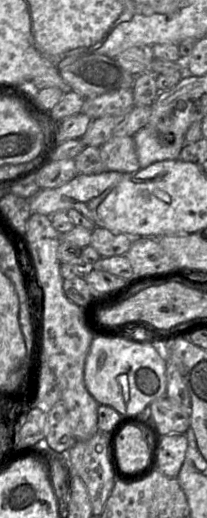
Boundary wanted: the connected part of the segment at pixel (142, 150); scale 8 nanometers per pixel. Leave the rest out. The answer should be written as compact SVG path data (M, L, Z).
M144 126L133 136L140 168L164 160L179 159L185 137L174 138L172 143L162 142L155 129Z

